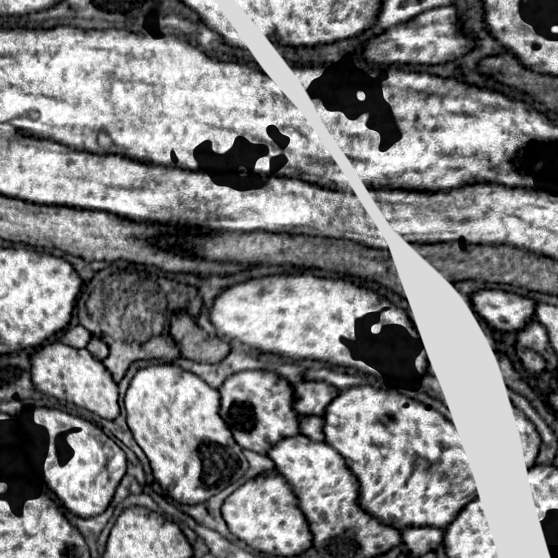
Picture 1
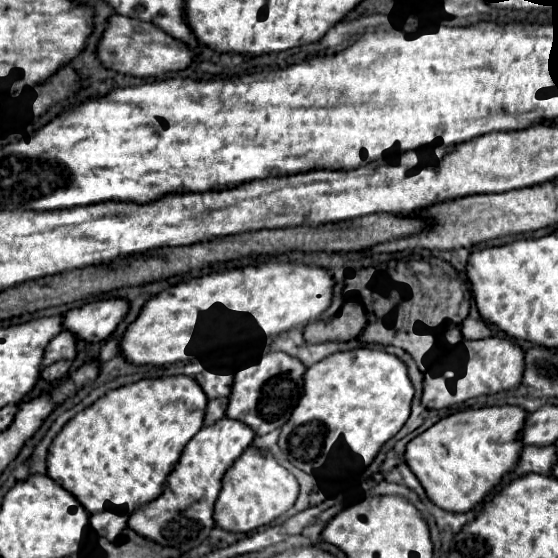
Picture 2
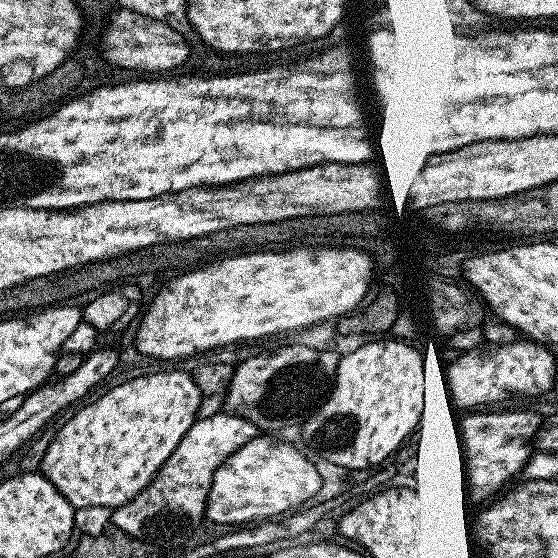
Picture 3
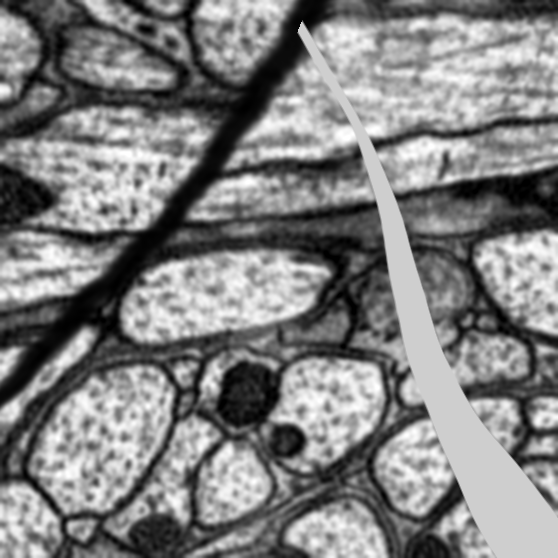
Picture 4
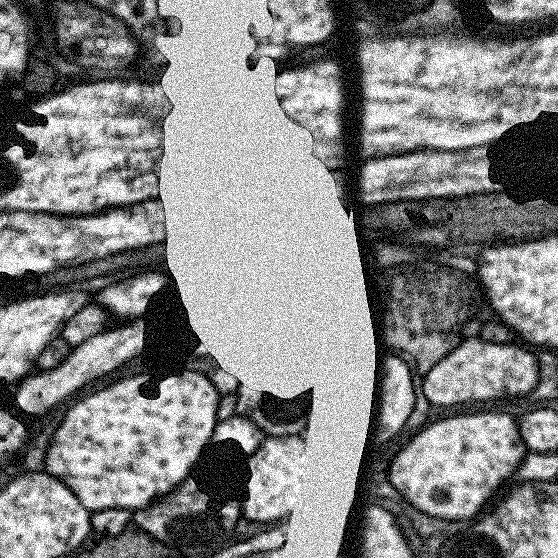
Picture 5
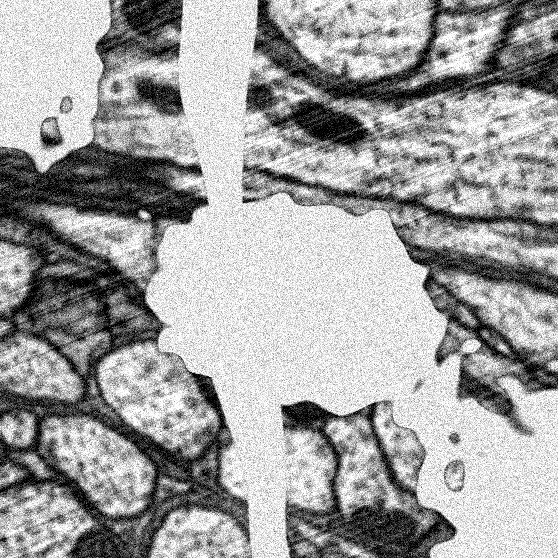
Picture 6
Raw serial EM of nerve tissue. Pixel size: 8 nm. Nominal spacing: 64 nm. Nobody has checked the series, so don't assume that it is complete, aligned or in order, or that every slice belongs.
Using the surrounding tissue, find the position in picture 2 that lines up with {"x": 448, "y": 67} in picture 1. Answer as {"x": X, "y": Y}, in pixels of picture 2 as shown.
{"x": 133, "y": 80}

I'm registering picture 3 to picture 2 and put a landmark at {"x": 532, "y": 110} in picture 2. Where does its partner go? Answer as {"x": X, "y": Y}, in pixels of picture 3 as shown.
{"x": 530, "y": 116}

